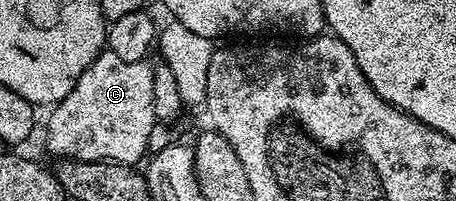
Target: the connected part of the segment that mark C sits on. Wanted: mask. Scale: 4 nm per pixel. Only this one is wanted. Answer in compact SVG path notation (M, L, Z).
M104 49L81 72L75 86L59 102L56 102L47 118L47 146L60 159L76 162L122 162L124 164L138 163L142 154L148 153L150 133L157 125L153 112L153 72L152 63L144 60L130 63L121 60L113 51Z

